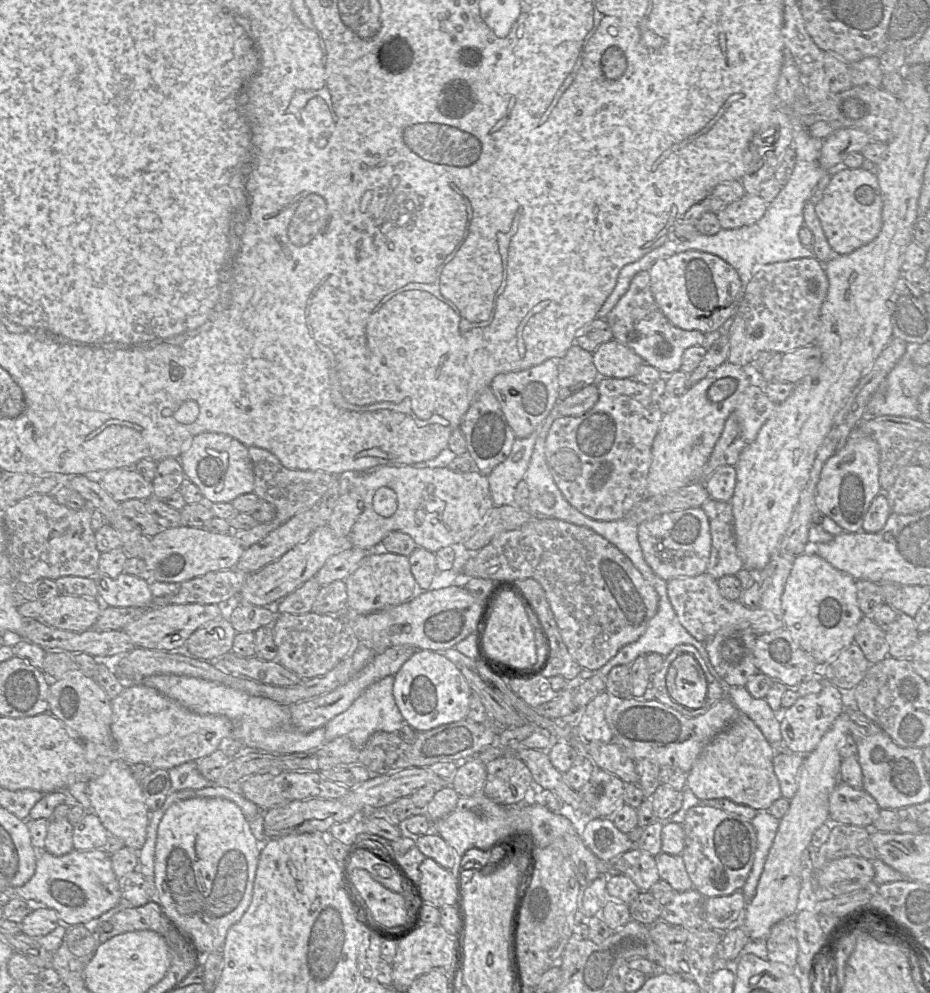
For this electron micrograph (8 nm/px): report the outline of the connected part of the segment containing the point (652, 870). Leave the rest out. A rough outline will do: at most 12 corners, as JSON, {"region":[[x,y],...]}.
{"region":[[637,847],[612,863],[642,892],[661,879],[655,857]]}

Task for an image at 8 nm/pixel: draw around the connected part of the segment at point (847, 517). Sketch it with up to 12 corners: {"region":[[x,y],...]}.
{"region":[[855,428],[823,465],[816,509],[862,531],[881,493],[878,443]]}

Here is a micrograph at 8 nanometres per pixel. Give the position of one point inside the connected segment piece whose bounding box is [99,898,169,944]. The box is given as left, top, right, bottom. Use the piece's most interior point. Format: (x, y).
(147, 917)

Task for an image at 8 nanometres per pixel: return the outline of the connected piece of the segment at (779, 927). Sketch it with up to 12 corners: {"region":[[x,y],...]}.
{"region":[[794,918],[775,924],[766,938],[768,960],[796,968]]}

